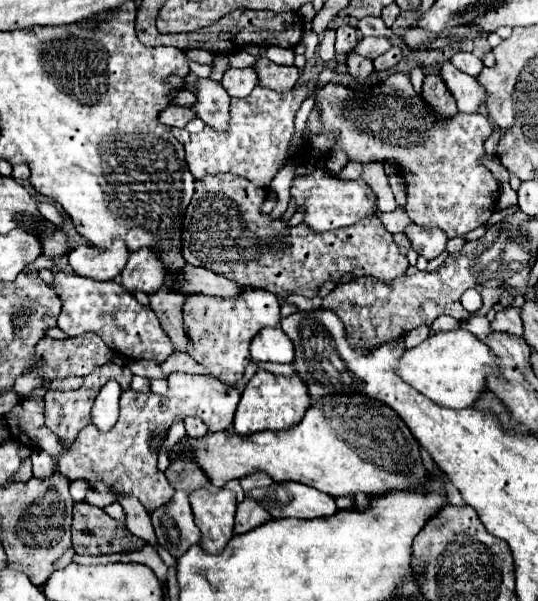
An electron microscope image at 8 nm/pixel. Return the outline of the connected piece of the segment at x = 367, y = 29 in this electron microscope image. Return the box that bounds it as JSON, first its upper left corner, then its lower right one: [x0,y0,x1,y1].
[358,17,402,45]

